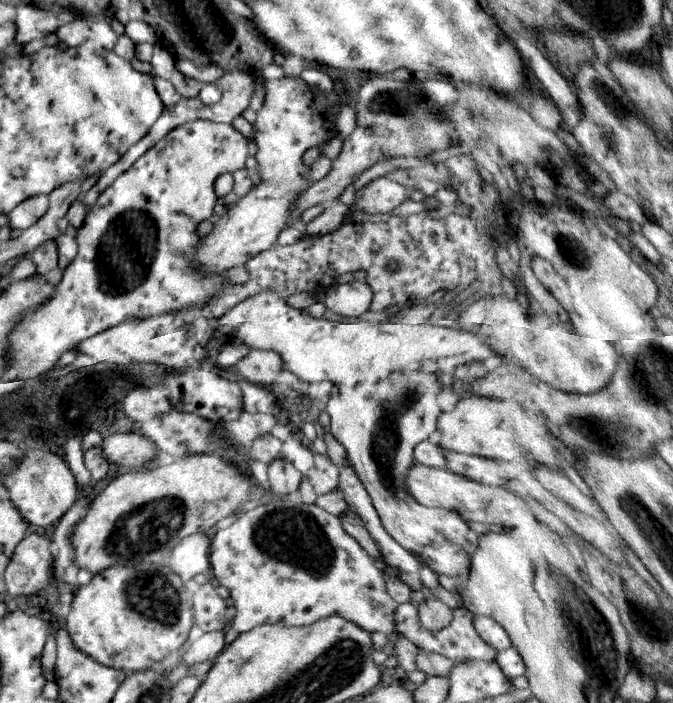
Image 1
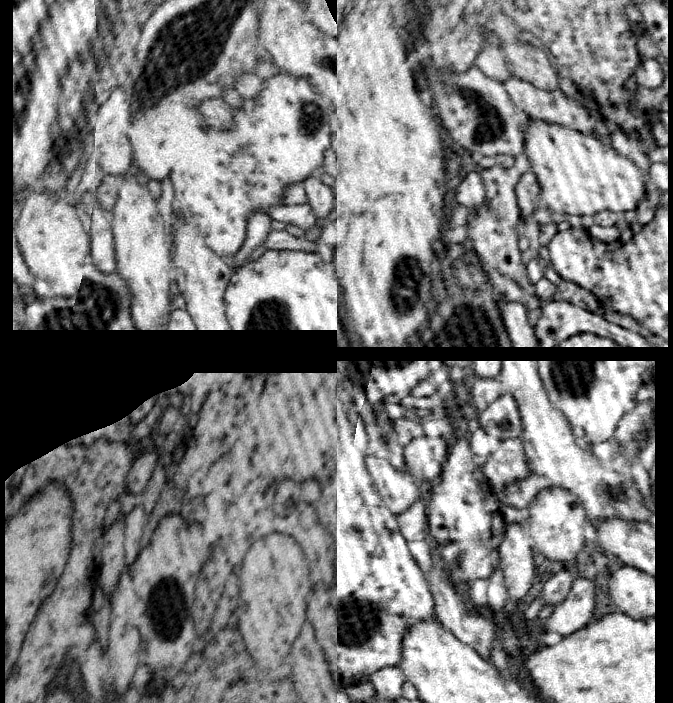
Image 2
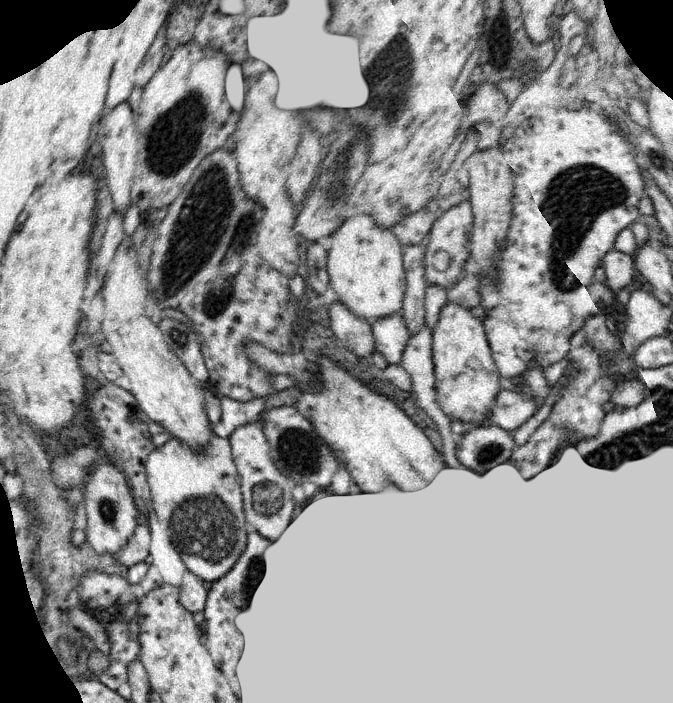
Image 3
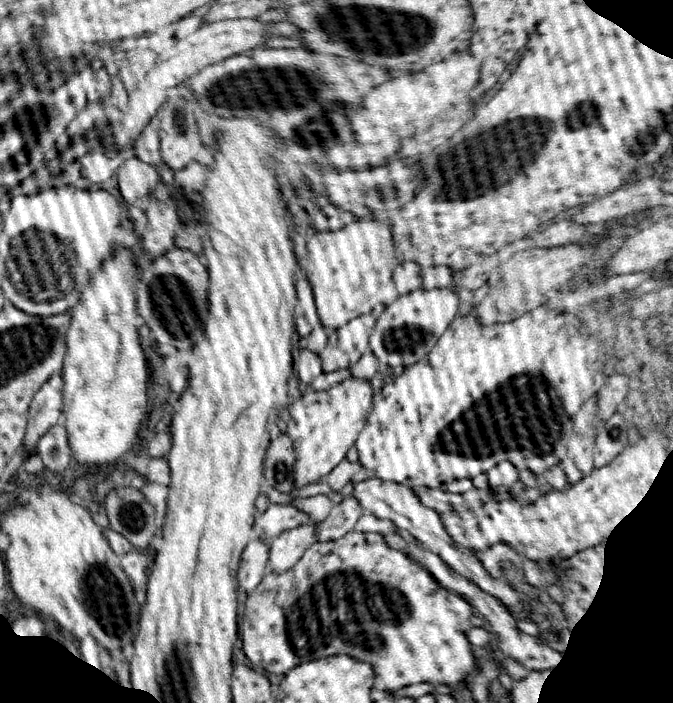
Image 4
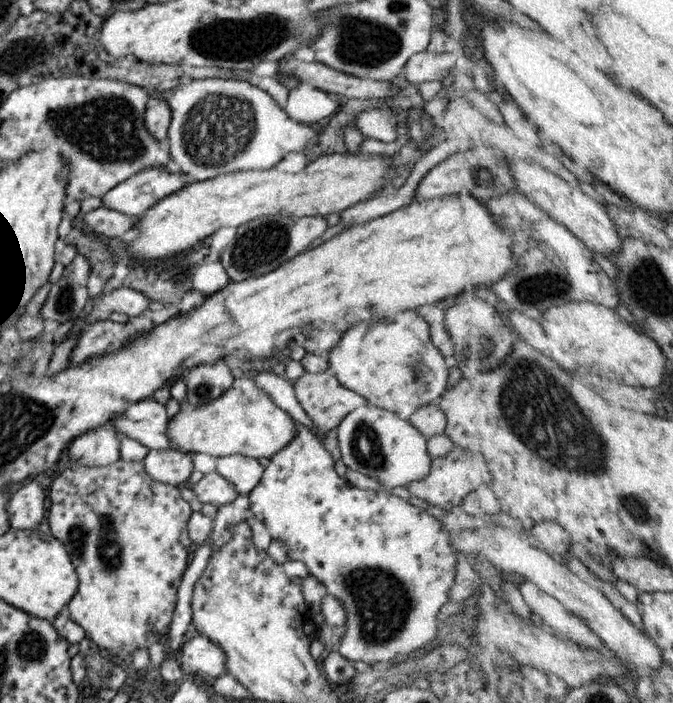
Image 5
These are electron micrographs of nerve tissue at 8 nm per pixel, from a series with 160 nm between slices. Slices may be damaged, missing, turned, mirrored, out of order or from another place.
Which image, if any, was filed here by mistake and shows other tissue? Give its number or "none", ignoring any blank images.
none

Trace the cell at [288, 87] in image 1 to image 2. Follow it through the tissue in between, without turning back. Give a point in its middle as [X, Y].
[577, 173]

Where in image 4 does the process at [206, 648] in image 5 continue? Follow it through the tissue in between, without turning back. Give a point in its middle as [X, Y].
[503, 561]

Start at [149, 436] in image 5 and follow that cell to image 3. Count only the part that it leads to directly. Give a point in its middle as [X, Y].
[577, 417]

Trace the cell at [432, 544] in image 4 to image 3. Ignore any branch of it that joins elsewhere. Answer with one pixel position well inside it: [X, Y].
[512, 410]

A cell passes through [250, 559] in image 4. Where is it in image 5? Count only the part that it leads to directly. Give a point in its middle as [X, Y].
[99, 447]

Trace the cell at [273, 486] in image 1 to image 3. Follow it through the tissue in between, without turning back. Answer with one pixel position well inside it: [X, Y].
[484, 449]

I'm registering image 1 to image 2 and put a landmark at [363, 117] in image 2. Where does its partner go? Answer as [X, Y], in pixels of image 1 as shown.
[430, 22]

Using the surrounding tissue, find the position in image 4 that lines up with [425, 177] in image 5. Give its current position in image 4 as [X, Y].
[174, 138]

